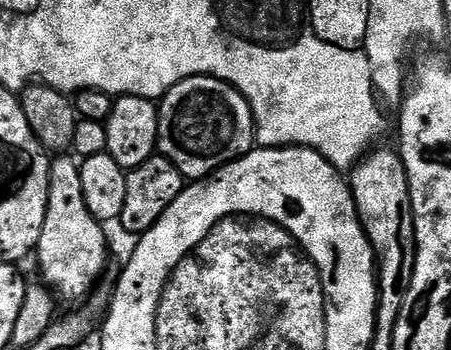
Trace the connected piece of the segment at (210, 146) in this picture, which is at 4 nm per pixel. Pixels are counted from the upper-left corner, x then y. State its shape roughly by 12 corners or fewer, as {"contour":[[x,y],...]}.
{"contour":[[212,75],[158,108],[158,154],[206,179],[256,146],[255,118]]}

